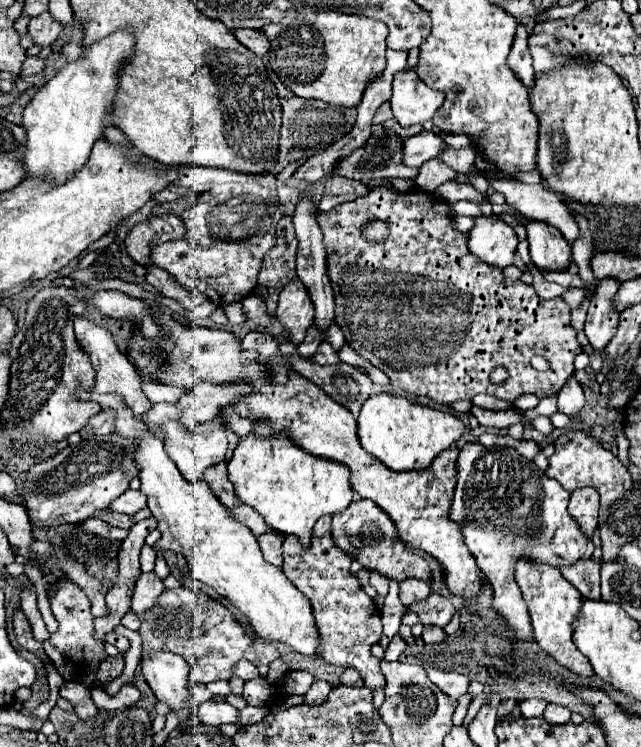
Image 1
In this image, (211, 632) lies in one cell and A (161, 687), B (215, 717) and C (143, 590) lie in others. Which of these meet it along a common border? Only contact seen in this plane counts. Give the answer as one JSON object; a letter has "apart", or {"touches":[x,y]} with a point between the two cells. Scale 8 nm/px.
{"A":{"touches":[171,652]},"B":"apart","C":{"touches":[153,605]}}

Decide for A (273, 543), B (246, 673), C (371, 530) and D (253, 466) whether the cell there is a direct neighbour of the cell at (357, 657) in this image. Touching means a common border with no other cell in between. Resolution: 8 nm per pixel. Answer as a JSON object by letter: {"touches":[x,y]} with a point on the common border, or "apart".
{"A":{"touches":[281,552]},"B":"apart","C":{"touches":[337,543]},"D":{"touches":[311,533]}}

